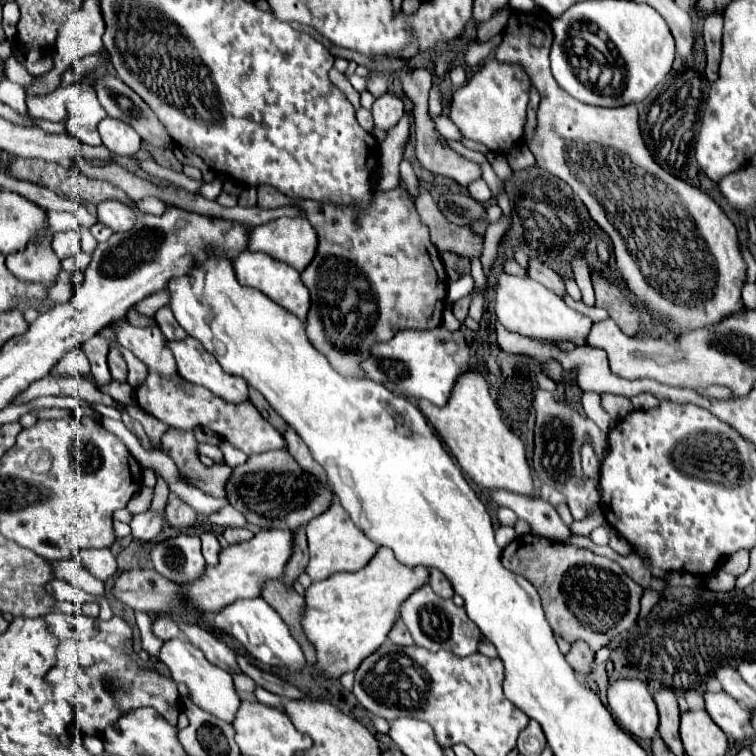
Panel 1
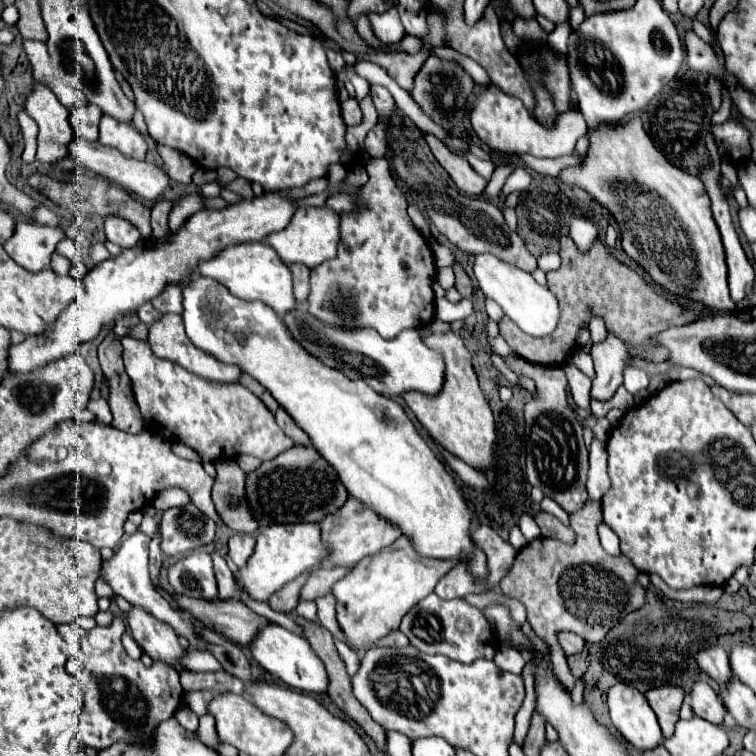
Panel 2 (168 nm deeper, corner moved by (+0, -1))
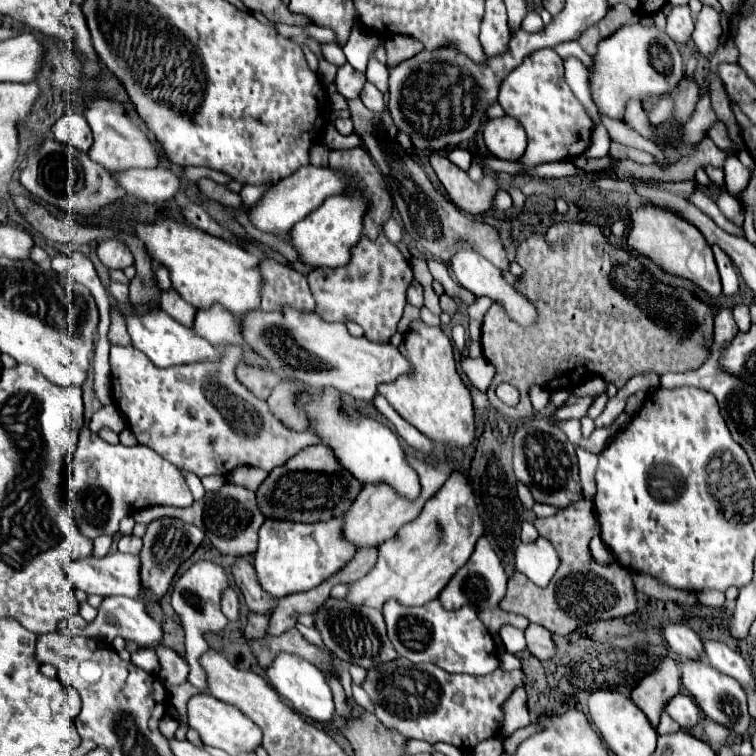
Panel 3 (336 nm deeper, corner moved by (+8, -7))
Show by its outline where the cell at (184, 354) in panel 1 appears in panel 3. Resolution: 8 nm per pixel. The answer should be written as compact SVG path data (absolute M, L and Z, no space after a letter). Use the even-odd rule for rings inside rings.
M156 308L148 314L134 314L128 318L128 334L132 338L132 346L144 352L156 366L168 368L168 366L178 366L178 364L190 364L190 362L202 362L202 360L218 360L220 348L208 344L202 336L196 336L192 328L182 326L174 318L170 318L164 310Z

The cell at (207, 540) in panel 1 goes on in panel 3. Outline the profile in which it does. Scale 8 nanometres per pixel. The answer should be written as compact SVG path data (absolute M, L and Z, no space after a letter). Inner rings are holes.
M226 590L222 598L222 612L228 620L238 620L240 618L240 600L234 590Z

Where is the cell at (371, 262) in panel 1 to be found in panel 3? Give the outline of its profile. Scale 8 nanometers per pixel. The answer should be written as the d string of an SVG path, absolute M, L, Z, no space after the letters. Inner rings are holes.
M362 236L352 250L350 264L342 268L316 268L308 274L316 298L316 314L328 322L354 320L372 342L386 342L396 332L406 304L406 288L412 280L410 264L386 236L380 236L376 242Z

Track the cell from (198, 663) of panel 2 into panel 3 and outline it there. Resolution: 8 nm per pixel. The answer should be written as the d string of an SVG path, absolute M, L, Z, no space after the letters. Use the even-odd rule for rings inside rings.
M140 648L140 650L136 650L134 654L132 654L132 662L138 666L138 668L142 668L142 670L146 670L146 672L150 672L150 674L158 674L160 672L160 664L158 664L158 658L156 658L156 652L152 650L152 648Z

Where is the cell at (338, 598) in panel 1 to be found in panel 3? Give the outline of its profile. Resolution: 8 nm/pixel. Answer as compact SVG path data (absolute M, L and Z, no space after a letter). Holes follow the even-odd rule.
M454 472L440 492L426 502L416 520L404 524L392 540L380 544L374 570L350 586L346 600L378 610L382 610L382 604L390 598L396 598L406 606L422 606L438 598L456 570L468 562L480 536L484 536L484 524L472 482L464 472Z

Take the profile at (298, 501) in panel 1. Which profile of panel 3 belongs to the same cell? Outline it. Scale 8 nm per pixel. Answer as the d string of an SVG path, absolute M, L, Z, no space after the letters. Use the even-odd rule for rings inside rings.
M316 444L304 448L284 466L274 468L256 494L260 510L266 518L314 522L330 520L332 516L344 516L344 512L352 506L352 500L356 500L362 488L364 484L360 484L360 480L356 480L346 468L340 466L334 452L326 444Z

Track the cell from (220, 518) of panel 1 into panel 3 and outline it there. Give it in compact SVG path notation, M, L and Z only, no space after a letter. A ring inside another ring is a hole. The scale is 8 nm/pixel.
M82 428L78 448L70 462L68 502L72 506L80 532L94 540L100 534L116 534L120 520L142 508L156 504L184 508L190 506L194 498L180 470L158 456L152 448L144 444L112 446L98 434Z

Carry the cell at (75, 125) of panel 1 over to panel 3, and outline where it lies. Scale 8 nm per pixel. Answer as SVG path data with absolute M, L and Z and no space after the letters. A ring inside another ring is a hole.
M64 114L54 126L52 126L52 134L58 142L70 144L82 152L88 152L88 148L92 146L92 132L84 120L82 114Z

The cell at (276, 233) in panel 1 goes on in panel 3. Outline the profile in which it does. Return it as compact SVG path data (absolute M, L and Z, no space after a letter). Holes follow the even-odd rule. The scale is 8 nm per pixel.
M364 192L338 194L324 200L320 208L310 212L302 222L298 222L290 236L294 248L300 252L302 262L312 266L346 266L350 262L350 252L358 244L362 236L362 224L368 210L368 202L364 200Z

